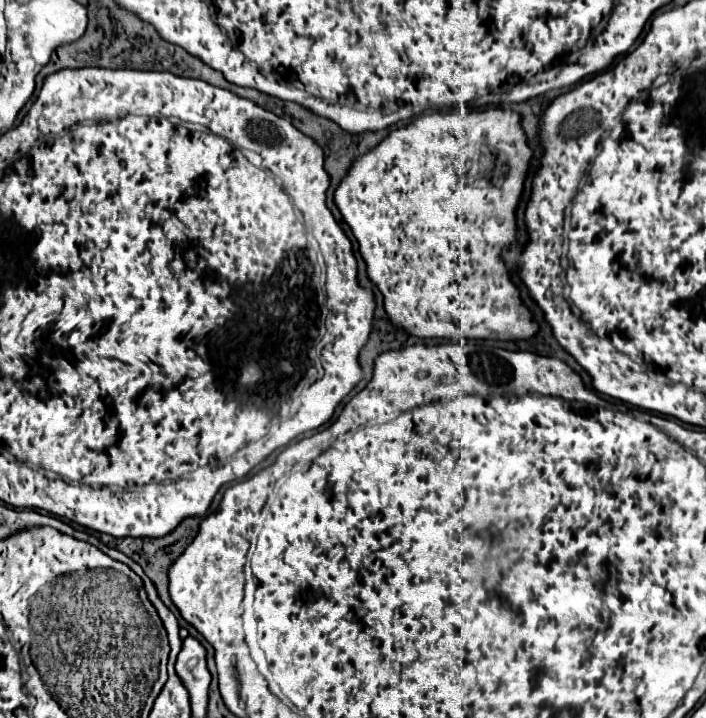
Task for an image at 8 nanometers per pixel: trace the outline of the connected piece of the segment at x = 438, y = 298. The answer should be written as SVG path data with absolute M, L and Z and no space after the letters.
M486 109L476 113L464 113L454 111L448 115L434 113L434 115L422 115L408 127L392 131L376 149L362 155L348 171L348 175L342 179L340 187L334 193L334 201L344 217L344 221L350 225L354 237L360 243L360 253L368 267L368 277L384 295L384 307L396 325L404 327L410 335L416 337L444 337L444 339L528 339L538 331L538 325L532 321L530 311L522 305L520 293L516 291L514 283L510 281L510 275L500 261L500 251L514 239L516 233L516 219L514 211L522 193L522 185L526 179L526 157L522 157L522 149L526 149L526 135L520 129L520 115L514 111L502 111L502 109Z

